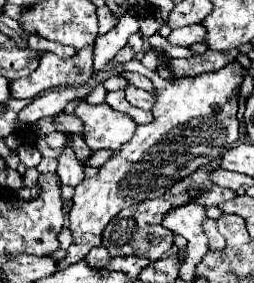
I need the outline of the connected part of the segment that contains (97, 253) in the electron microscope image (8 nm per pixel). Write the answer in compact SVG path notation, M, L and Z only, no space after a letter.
M94 247L86 257L84 261L90 261L90 267L104 267L108 261L110 261L110 255L106 251L106 247Z

